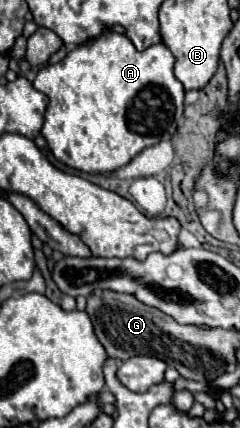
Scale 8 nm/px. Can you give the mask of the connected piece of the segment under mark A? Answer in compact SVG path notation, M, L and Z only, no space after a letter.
M106 29L104 35L78 45L60 63L42 67L32 85L48 97L42 135L54 157L78 171L106 173L128 165L142 149L170 139L178 127L178 115L184 113L184 87L174 77L174 63L176 59L164 43L138 51L126 35Z

